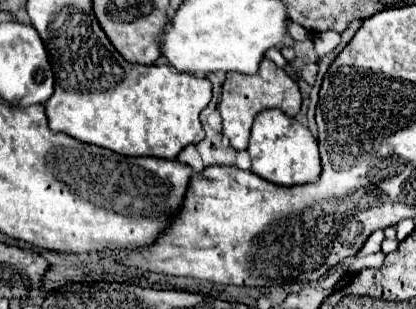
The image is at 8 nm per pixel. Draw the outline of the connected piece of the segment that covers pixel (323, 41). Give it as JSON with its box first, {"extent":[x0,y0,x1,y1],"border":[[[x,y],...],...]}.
{"extent":[312,30,340,56],"border":[[[328,30],[328,32],[314,34],[312,40],[314,40],[314,46],[316,46],[316,54],[324,56],[324,54],[328,54],[330,50],[334,50],[340,44],[340,34],[334,32],[334,30]]]}

